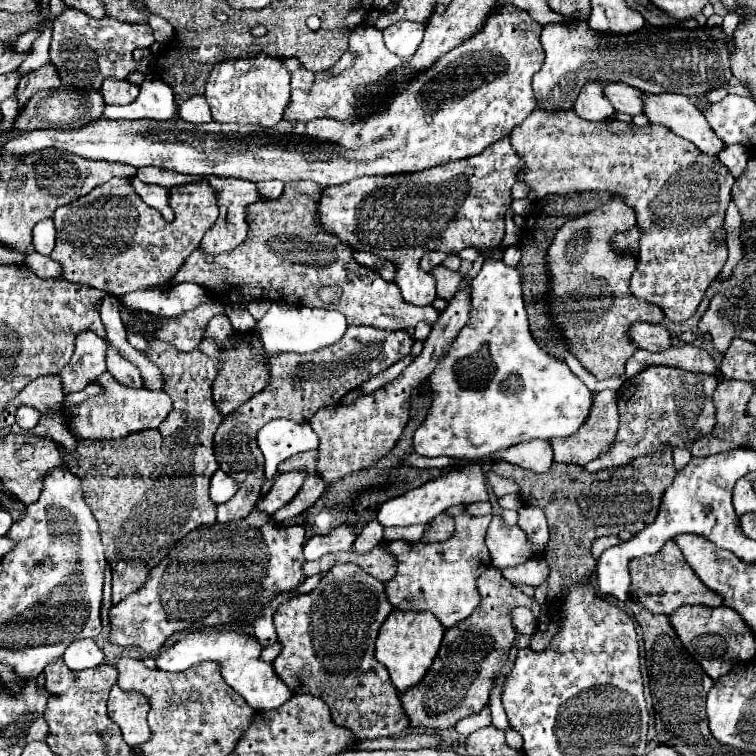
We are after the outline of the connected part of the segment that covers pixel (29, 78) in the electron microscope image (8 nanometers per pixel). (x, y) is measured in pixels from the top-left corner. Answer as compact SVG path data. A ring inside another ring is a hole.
M49 64L27 74L25 80L21 82L19 86L19 94L17 94L17 100L19 100L19 108L25 106L27 100L31 100L31 96L37 92L37 90L53 90L53 88L59 88L59 76L55 76L55 68L51 68Z

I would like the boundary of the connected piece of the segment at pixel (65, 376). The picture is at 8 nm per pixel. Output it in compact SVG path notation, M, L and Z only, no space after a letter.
M79 332L75 340L75 354L69 364L57 372L63 392L71 394L83 390L105 372L105 340L93 332Z

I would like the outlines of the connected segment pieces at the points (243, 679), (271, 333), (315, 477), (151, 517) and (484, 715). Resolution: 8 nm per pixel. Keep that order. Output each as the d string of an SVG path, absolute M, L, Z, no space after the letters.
M185 632L173 646L165 646L157 654L157 668L167 672L183 672L189 670L205 660L215 660L221 668L221 674L227 684L233 686L255 710L275 710L277 706L285 704L291 698L291 690L271 672L271 664L259 660L261 646L255 636L247 636L241 632Z
M271 304L267 314L257 322L255 332L263 342L263 348L267 352L315 352L323 346L331 346L337 340L343 338L347 330L347 320L337 310L325 310L325 308L303 308L303 306L291 306L291 304Z
M311 474L305 482L303 488L299 490L299 496L295 496L295 500L291 500L291 504L287 504L287 508L275 512L275 520L285 522L293 516L299 516L301 512L305 512L307 508L311 508L327 490L327 482L319 476L319 474Z
M139 312L139 320L145 326L145 338L149 342L145 356L161 370L163 374L163 390L171 396L177 410L185 412L189 420L181 424L175 434L163 437L158 429L146 429L141 432L127 434L119 440L85 440L77 446L81 454L81 462L75 464L71 458L71 470L81 478L83 486L83 498L87 500L87 506L91 508L97 524L99 524L99 536L105 548L105 558L113 572L113 604L119 604L123 598L127 598L131 592L137 592L143 586L145 574L151 566L155 566L167 552L177 544L179 538L183 538L187 532L203 526L213 524L217 506L209 498L209 480L219 470L219 464L213 456L213 434L217 426L221 424L223 416L219 414L211 384L219 374L219 358L209 358L199 348L187 352L191 356L191 362L187 354L173 354L175 350L171 346L161 346L155 342L155 332L159 328L159 320L151 312Z
M485 706L481 712L471 714L471 716L467 716L467 718L463 718L455 728L457 728L457 732L459 732L459 734L469 736L471 732L481 730L481 728L485 728L485 726L489 726L489 724L491 724L491 710L489 710L489 706Z

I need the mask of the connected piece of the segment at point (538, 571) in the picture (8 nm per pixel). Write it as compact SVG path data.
M535 556L529 562L523 562L511 568L501 568L501 574L513 584L531 584L531 586L543 584L549 576L547 562L541 556Z

